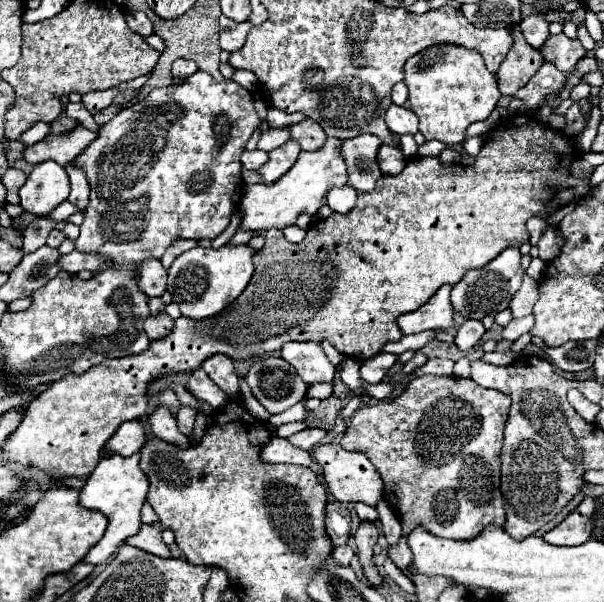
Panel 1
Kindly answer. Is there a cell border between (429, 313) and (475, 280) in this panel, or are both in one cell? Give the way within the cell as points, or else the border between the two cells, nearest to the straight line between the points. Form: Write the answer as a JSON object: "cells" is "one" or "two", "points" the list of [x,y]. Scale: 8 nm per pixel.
{"cells":"two","points":[[452,286],[450,300],[452,308],[456,313]]}

